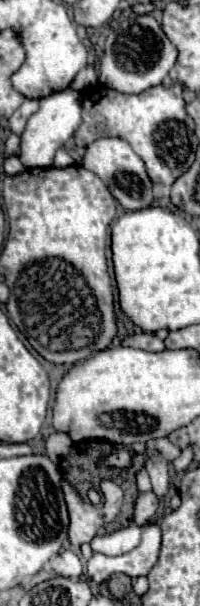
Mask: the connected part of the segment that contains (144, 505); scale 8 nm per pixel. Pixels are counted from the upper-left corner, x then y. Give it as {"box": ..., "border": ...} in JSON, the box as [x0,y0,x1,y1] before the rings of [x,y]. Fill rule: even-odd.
{"box":[133,492,159,526],"border":[[[141,492],[137,502],[135,502],[135,514],[133,514],[133,522],[137,526],[143,526],[149,518],[153,518],[157,514],[157,506],[159,500],[153,492]]]}

